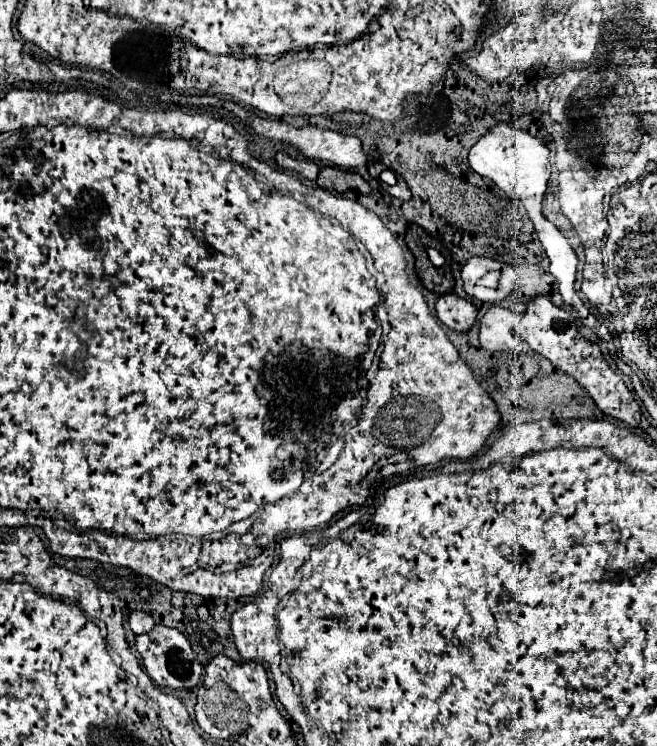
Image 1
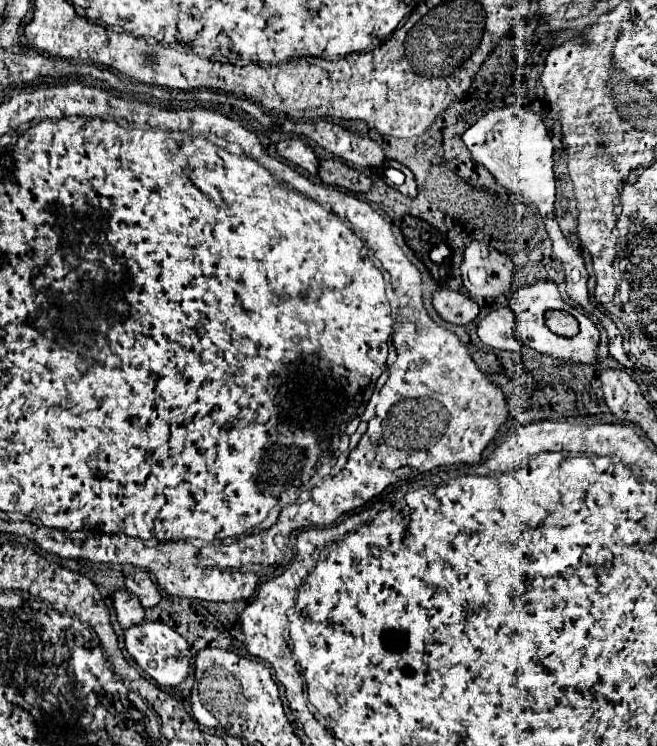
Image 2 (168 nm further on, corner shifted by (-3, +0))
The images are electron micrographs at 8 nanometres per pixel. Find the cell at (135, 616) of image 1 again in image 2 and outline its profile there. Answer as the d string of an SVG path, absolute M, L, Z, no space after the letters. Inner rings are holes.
M116 590L112 594L112 606L114 606L116 618L124 630L144 622L144 608L140 606L140 600L134 594L130 594L126 590Z

